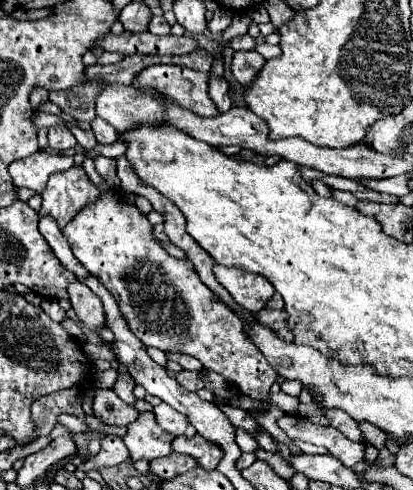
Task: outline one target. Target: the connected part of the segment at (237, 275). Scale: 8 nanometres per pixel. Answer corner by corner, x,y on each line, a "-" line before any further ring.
216,265
214,273
216,279
234,297
234,301
244,309
248,309
250,313
258,313
260,309
264,309
270,297
274,295
272,283
258,273
250,273
244,269
230,269
224,265

